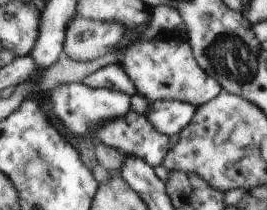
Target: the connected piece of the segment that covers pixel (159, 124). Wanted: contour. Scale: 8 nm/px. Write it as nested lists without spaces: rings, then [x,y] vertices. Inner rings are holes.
[[[158,99],[152,102],[153,108],[147,114],[155,128],[167,136],[179,135],[196,119],[198,106],[190,102]]]

